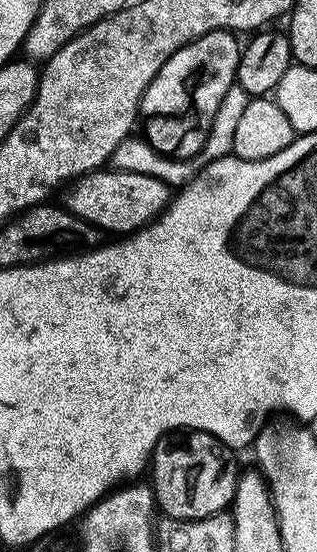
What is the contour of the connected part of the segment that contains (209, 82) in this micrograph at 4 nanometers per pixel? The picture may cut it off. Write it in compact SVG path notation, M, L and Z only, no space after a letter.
M214 31L193 41L170 57L141 101L143 138L159 153L173 161L192 159L210 143L212 123L226 101L226 93L237 86L242 43L228 31Z

